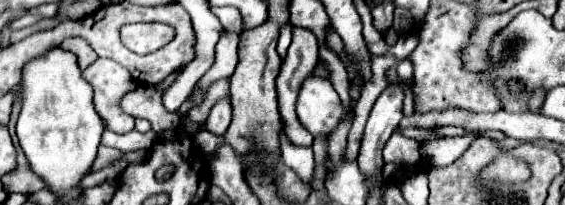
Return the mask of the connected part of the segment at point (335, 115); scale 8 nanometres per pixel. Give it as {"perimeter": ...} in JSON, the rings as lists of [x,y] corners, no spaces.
{"perimeter":[[[308,75],[298,95],[296,113],[300,123],[306,127],[306,131],[310,131],[312,137],[322,135],[324,139],[328,139],[330,131],[334,131],[334,127],[338,127],[338,123],[346,119],[346,115],[354,117],[354,107],[342,107],[342,101],[330,81]]]}

